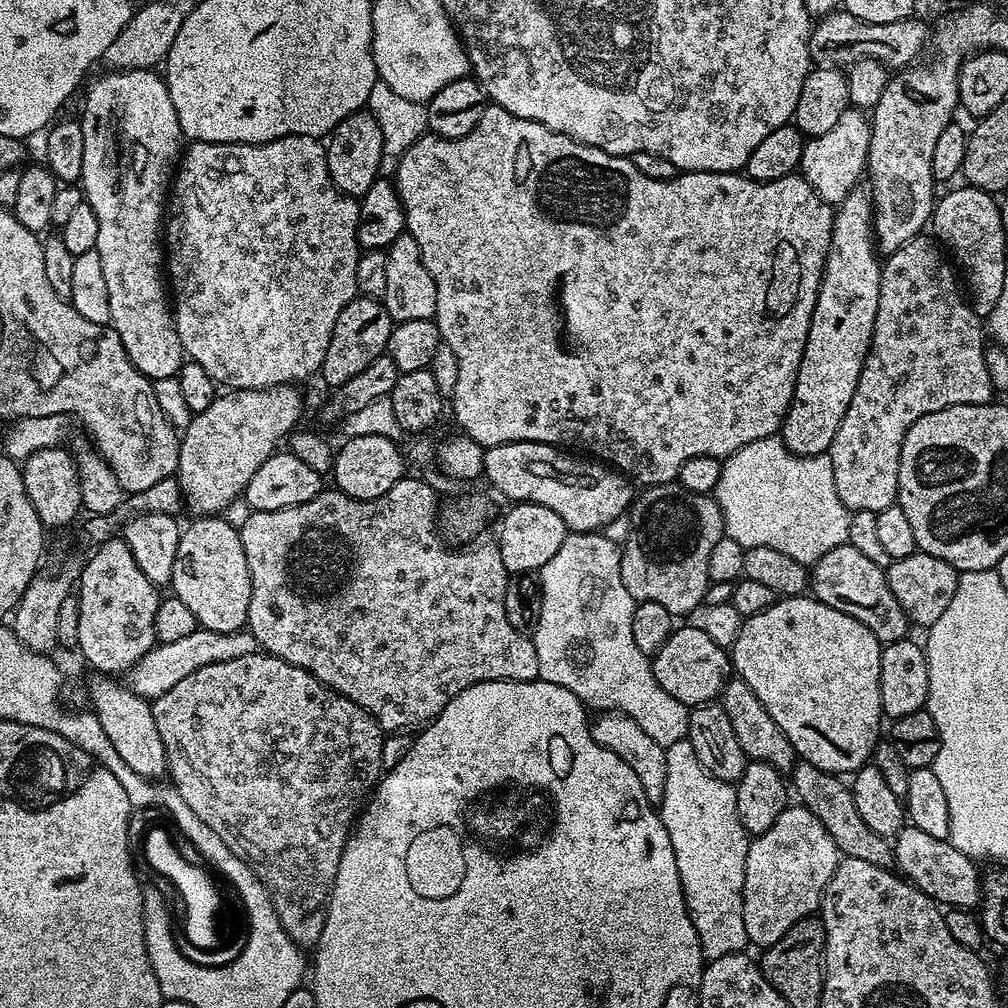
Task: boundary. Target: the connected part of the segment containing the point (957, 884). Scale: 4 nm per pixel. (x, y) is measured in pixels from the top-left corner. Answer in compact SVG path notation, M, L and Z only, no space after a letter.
M911 826L900 829L894 840L899 875L907 878L925 892L931 900L949 909L975 909L982 899L982 876L976 873L977 861L962 854L948 840L930 838L926 830Z

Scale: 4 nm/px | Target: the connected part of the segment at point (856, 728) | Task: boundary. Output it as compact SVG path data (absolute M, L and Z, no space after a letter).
M811 595L777 599L762 614L747 617L730 649L735 675L758 694L770 718L790 738L797 757L820 770L835 774L855 774L869 763L881 739L880 720L880 639L858 618L834 610Z

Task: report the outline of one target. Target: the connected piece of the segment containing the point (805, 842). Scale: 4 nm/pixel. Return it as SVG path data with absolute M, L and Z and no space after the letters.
M784 808L774 826L770 826L766 834L755 837L748 846L742 922L746 922L749 941L759 946L778 942L790 926L813 915L821 907L824 887L830 882L841 859L834 839L808 808Z

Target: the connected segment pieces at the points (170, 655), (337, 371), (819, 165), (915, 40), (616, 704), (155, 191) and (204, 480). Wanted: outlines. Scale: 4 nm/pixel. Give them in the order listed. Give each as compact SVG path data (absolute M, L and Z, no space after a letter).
M197 626L193 632L186 634L186 638L178 638L178 642L157 643L127 673L126 684L137 695L151 702L166 694L166 690L178 686L178 682L182 682L182 678L189 674L194 674L194 670L202 670L202 666L210 666L214 662L230 662L230 658L242 658L257 651L257 648L256 640L247 630L219 632Z
M356 295L342 310L342 314L338 314L338 322L334 322L334 334L330 334L330 346L326 346L326 358L319 375L324 376L329 389L335 390L342 386L354 374L365 370L376 358L385 355L393 327L392 315L385 310L383 299Z
M849 106L827 134L813 136L802 150L799 175L827 204L839 206L857 187L868 167L868 147L872 126L869 117L861 109Z
M837 10L828 12L815 21L812 37L808 40L810 54L817 65L851 66L857 60L872 59L889 70L909 67L920 51L925 51L930 40L930 28L926 23L909 18L889 24L871 24L854 18L854 14Z
M600 532L568 534L558 552L538 572L538 583L542 594L542 618L538 618L538 630L532 633L531 638L534 650L538 654L539 679L550 682L553 688L565 688L569 696L575 696L577 701L583 702L589 709L625 712L627 716L634 718L634 722L638 722L638 726L642 726L642 730L646 730L646 734L650 734L650 738L654 738L654 742L667 746L687 737L690 708L689 705L678 702L678 698L670 698L670 694L666 694L666 690L662 690L662 686L658 686L658 678L654 678L652 673L651 659L644 656L642 650L638 650L638 646L634 643L634 634L630 630L630 622L634 622L634 610L637 601L632 599L630 590L626 590L626 586L622 582L622 574L620 573L621 545L615 544L610 537L604 535L608 534L601 534Z
M135 68L110 70L104 75L94 84L87 85L84 116L79 117L82 138L86 138L86 154L82 154L79 183L86 203L98 218L98 242L94 250L102 258L106 291L110 293L110 326L118 338L122 338L122 346L134 367L155 382L176 376L186 363L170 292L166 287L166 256L162 251L166 197L174 179L172 167L182 155L182 133L178 126L178 114L174 114L174 102L170 102L168 85L159 71Z
M279 384L273 388L237 388L217 395L206 410L195 413L192 421L182 429L180 453L176 476L189 509L193 508L200 516L223 513L223 508L239 501L244 494L244 487L254 478L254 470L266 462L277 451L280 439L287 437L297 427L300 415L304 412L304 400L300 397L296 384Z

